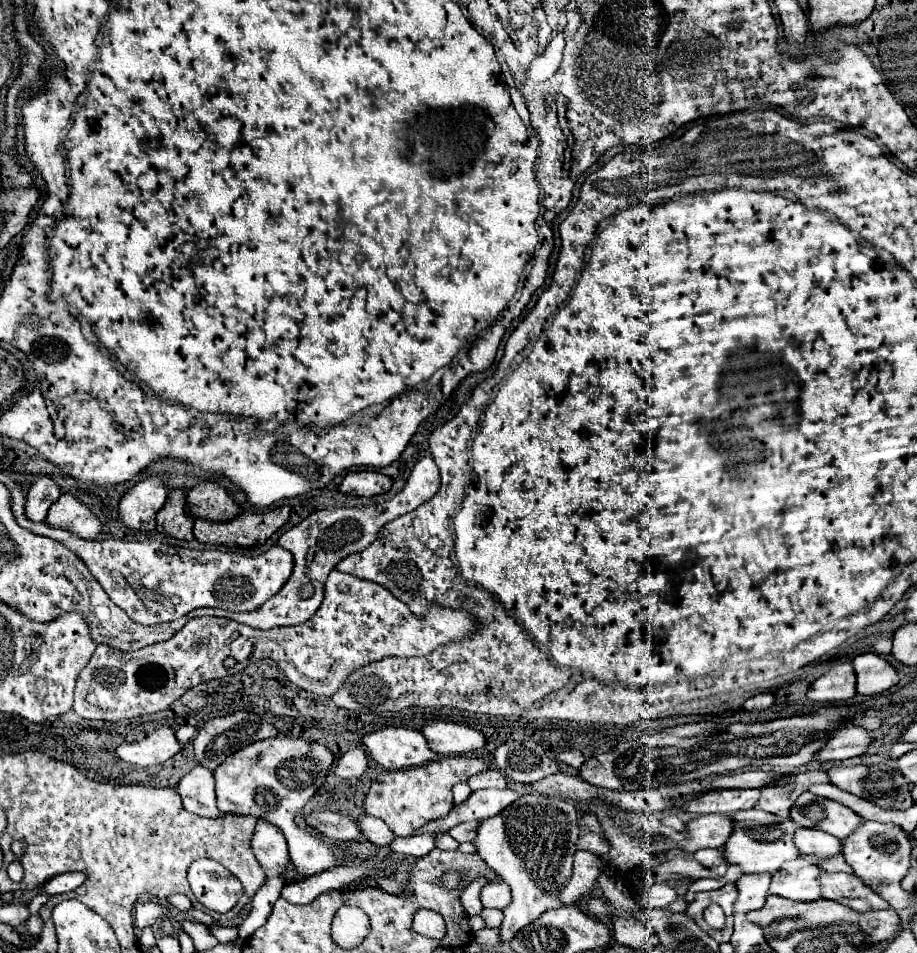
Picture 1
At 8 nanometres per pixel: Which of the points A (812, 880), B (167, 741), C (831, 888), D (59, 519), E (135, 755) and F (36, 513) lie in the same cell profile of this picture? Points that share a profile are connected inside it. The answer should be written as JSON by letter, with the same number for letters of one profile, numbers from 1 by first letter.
{"A":1,"B":2,"C":3,"D":4,"E":2,"F":5}

